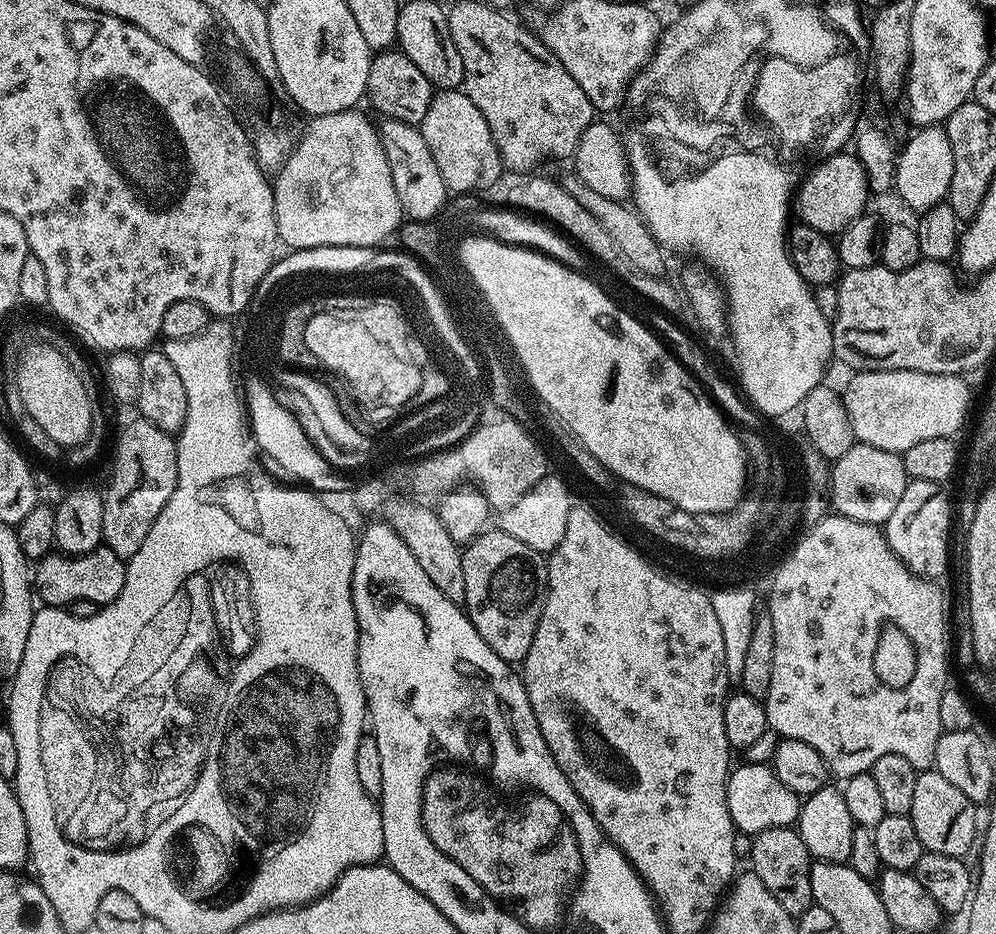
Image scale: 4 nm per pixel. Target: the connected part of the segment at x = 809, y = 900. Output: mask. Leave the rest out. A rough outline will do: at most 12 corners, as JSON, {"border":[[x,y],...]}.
{"border":[[795,827],[755,833],[751,871],[782,910],[814,903],[814,857]]}

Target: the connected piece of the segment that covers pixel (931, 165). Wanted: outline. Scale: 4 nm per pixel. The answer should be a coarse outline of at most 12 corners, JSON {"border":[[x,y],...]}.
{"border":[[926,124],[896,157],[894,191],[919,214],[947,201],[954,150]]}

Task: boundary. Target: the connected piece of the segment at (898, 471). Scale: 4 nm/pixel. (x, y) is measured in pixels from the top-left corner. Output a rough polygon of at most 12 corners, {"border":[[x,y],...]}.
{"border":[[857,442],[831,465],[831,507],[883,526],[909,479],[901,453]]}

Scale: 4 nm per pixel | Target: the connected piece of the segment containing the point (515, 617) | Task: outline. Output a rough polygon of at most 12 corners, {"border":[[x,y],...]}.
{"border":[[485,530],[462,551],[463,607],[507,664],[530,650],[547,563]]}

